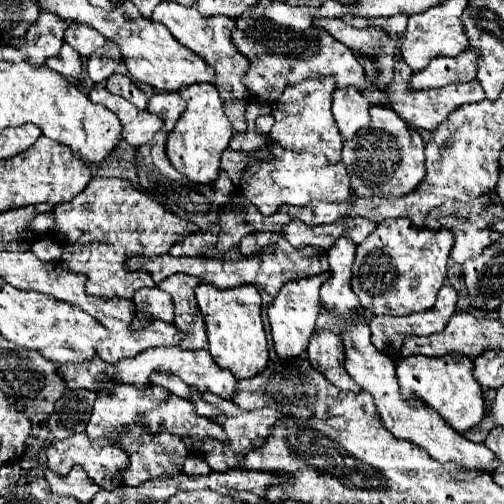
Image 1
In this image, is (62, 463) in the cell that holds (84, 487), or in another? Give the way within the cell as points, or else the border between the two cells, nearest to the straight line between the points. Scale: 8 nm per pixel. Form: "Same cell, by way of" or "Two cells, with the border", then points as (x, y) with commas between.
Two cells, with the border (46, 468), (49, 468), (56, 474), (67, 476), (67, 473), (74, 466), (80, 465), (85, 470), (85, 473), (102, 487), (102, 490)

